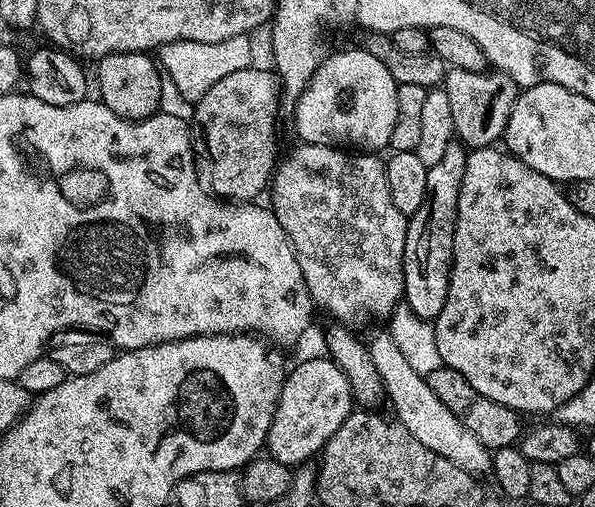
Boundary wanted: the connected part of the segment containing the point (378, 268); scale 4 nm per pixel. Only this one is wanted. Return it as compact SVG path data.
M301 142L296 146L285 161L282 159L276 165L271 181L271 210L293 243L309 296L318 309L326 308L334 321L346 326L357 326L360 320L384 321L393 315L405 294L403 250L409 225L407 217L391 202L385 160L377 154L342 150L330 144Z

